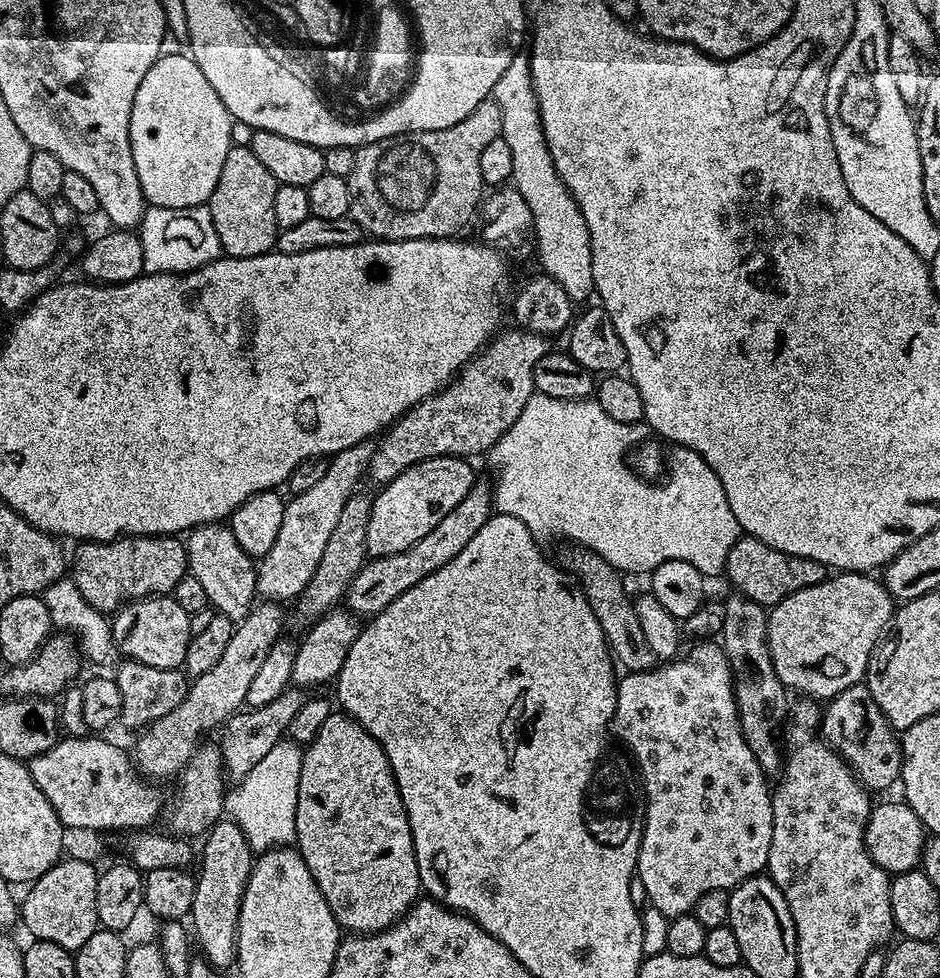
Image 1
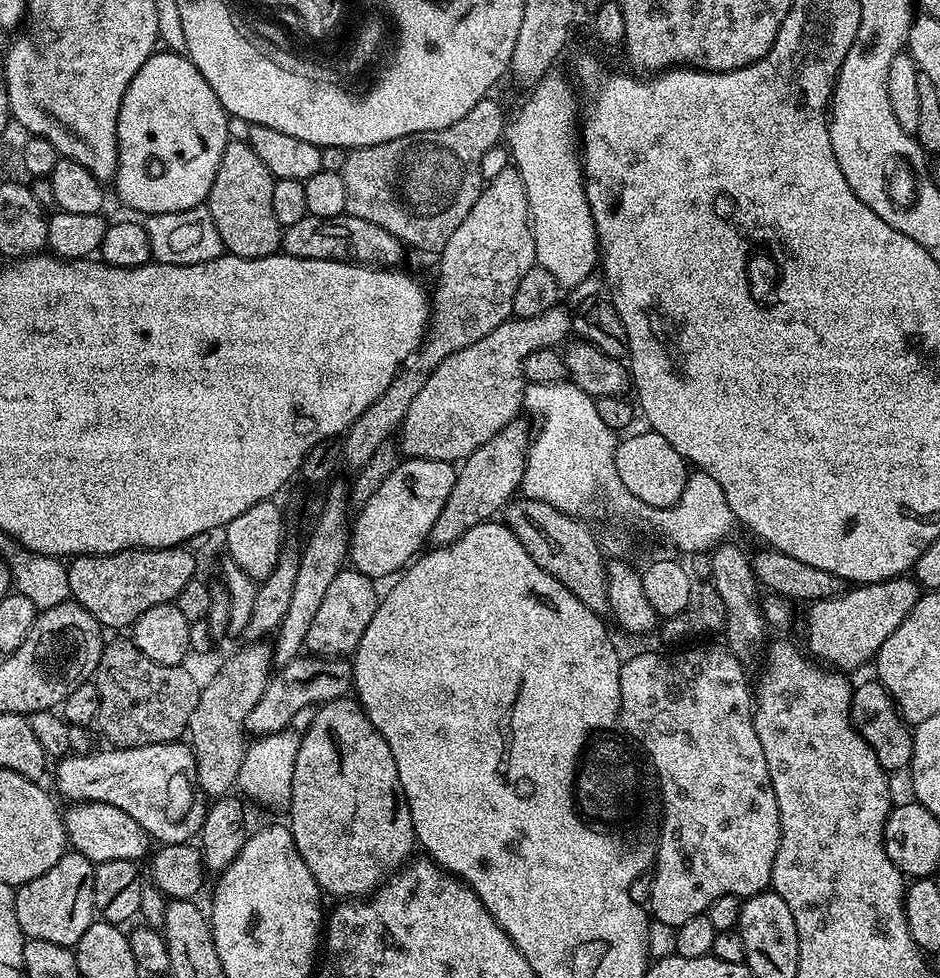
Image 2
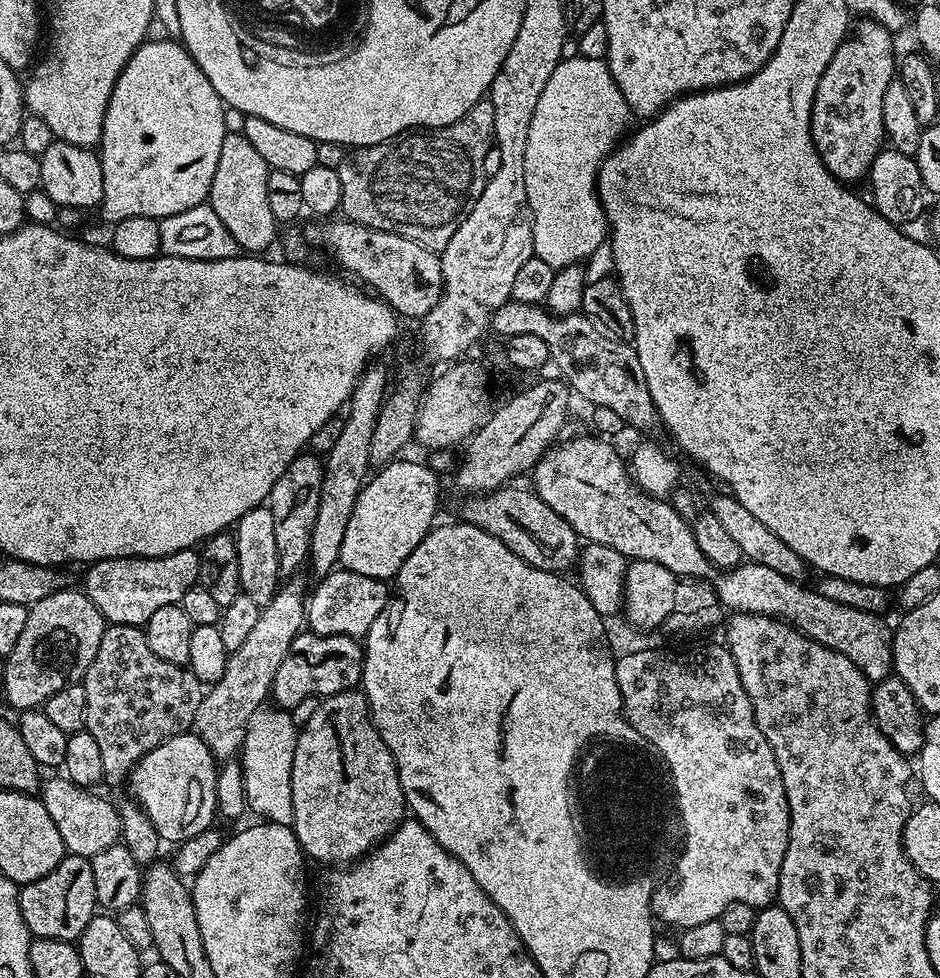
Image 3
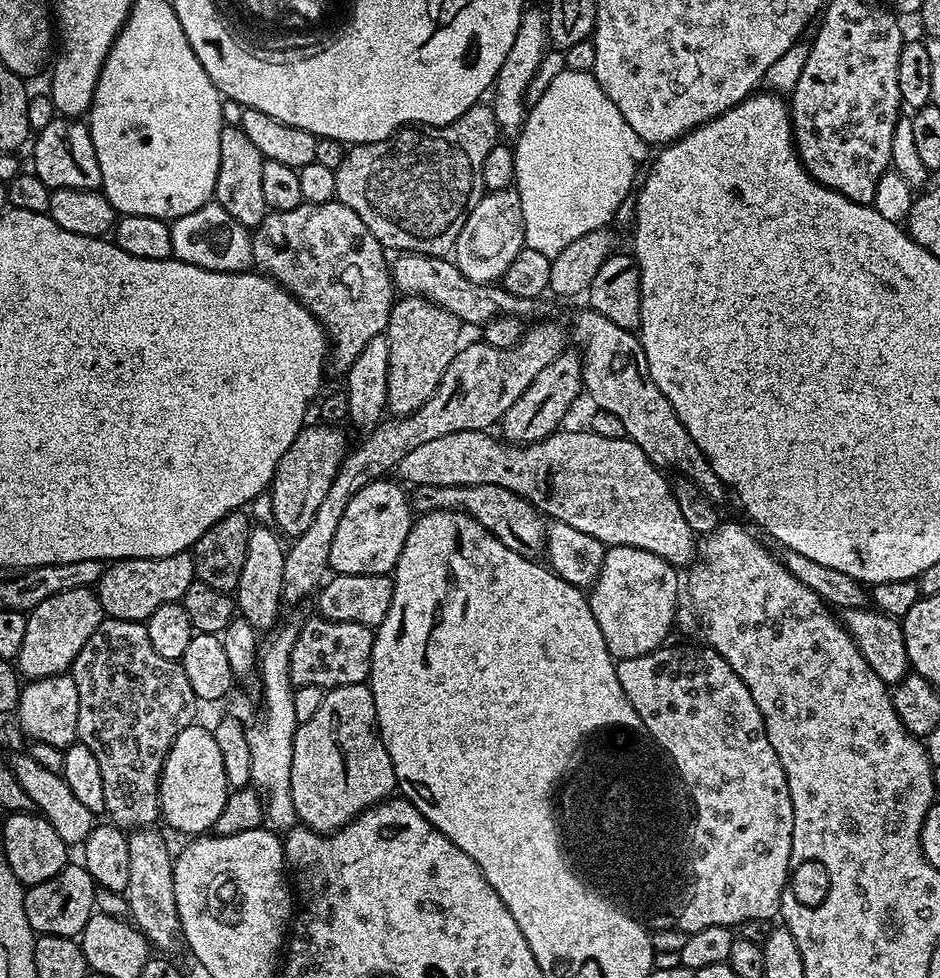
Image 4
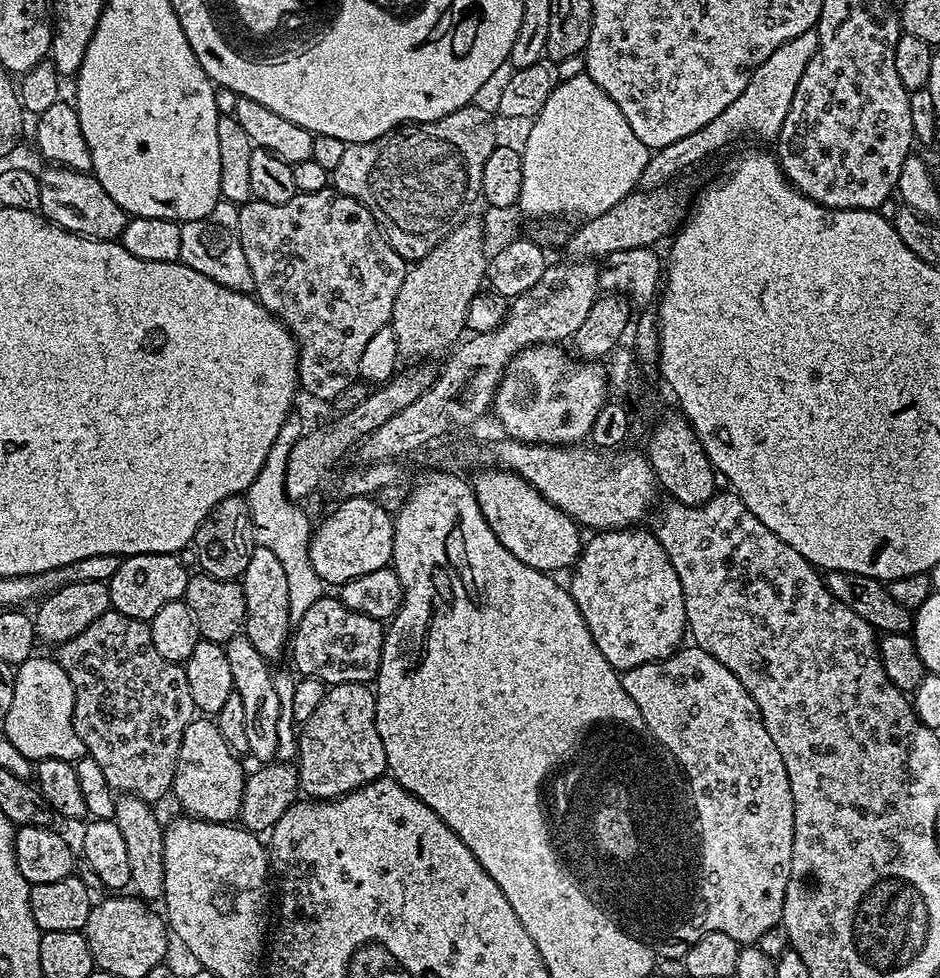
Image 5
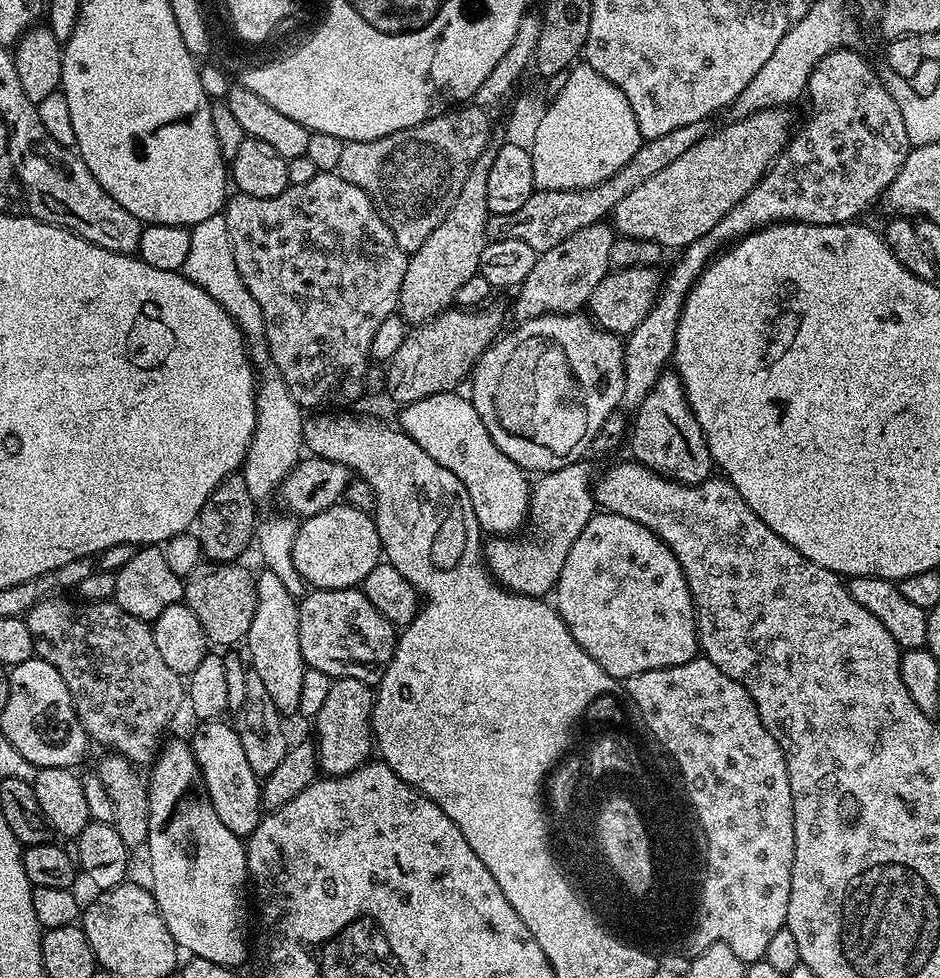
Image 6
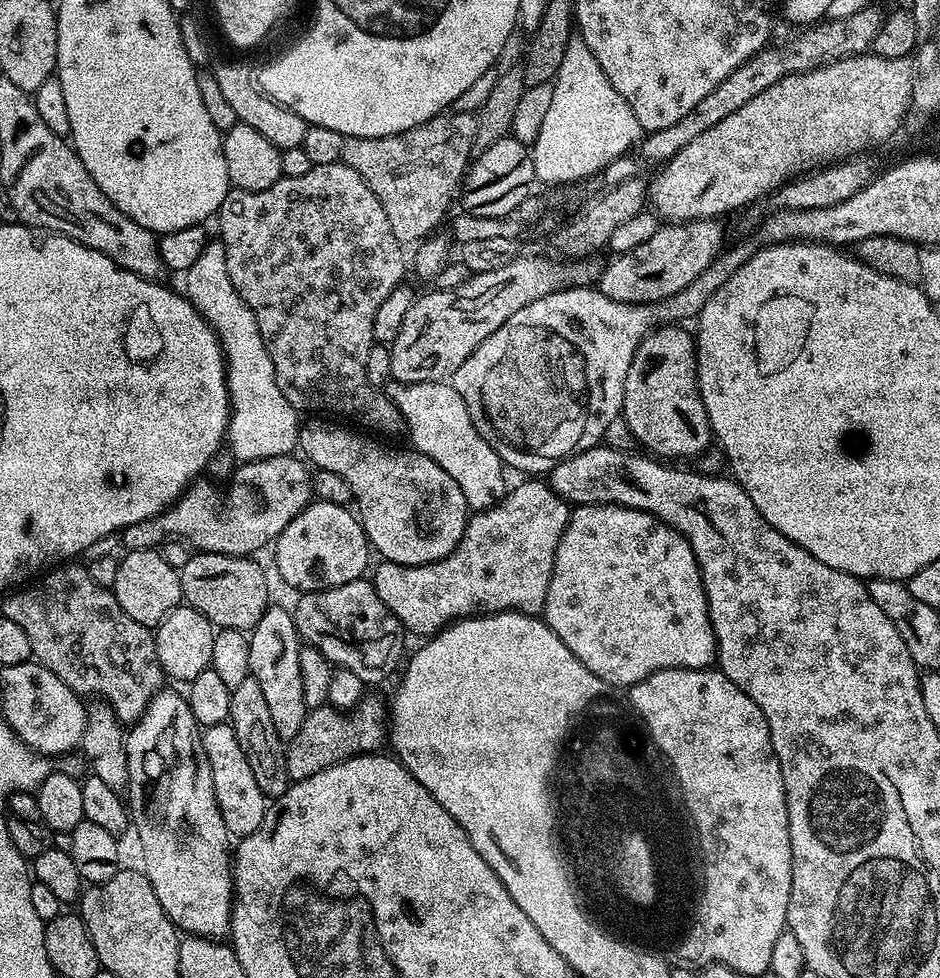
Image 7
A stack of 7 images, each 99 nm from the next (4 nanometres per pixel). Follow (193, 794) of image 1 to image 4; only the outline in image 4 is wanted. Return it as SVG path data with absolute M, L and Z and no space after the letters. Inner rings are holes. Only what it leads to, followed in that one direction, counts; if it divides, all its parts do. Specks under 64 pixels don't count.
M536 324L525 331L513 348L495 348L483 342L467 344L465 343L457 351L450 366L446 366L446 374L442 374L442 382L438 386L438 390L434 390L434 394L421 408L412 415L381 421L372 432L363 437L362 444L357 447L355 445L344 457L334 482L330 482L330 491L326 493L326 498L322 498L322 506L318 506L314 522L310 522L310 527L287 545L282 566L282 590L285 605L296 604L299 600L306 599L308 595L311 597L325 583L330 572L328 566L330 542L334 542L334 530L338 530L338 522L342 522L344 508L350 502L353 494L362 490L362 486L366 486L371 480L387 477L398 466L398 462L402 462L402 458L406 454L417 446L431 442L434 438L442 438L442 434L454 434L462 430L482 432L491 429L491 424L499 425L503 421L506 410L510 410L510 406L514 406L514 402L518 402L518 398L526 390L526 386L530 386L530 382L534 382L534 378L538 378L539 372L545 366L550 366L550 362L554 362L554 358L558 358L560 352L565 351L566 328L565 325L563 328L560 324Z

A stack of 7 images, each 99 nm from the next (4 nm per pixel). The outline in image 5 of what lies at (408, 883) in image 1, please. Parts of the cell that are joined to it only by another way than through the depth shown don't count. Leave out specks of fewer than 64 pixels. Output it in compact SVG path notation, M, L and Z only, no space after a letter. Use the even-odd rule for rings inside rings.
M333 684L327 689L318 710L298 732L298 755L294 761L300 776L300 790L314 800L335 800L347 792L356 792L362 786L381 779L388 772L386 750L378 738L376 725L376 694L368 684Z

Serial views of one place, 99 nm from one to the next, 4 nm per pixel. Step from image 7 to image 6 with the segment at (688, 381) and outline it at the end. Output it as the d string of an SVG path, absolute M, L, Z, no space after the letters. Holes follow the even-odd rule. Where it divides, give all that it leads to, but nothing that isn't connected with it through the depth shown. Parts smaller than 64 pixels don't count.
M661 371L650 394L646 394L639 408L635 409L634 416L636 429L630 432L630 456L637 464L645 464L650 470L667 476L669 480L677 480L680 484L701 484L713 475L712 452L702 434L702 426L698 426L698 418L694 418L684 384L675 371Z

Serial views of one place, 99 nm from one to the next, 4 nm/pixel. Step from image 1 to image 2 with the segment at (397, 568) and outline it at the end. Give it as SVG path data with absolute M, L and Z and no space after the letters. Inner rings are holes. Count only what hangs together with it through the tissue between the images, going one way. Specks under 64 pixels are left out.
M524 418L511 420L510 423L486 446L478 446L474 454L470 454L459 465L454 490L450 490L450 498L446 498L446 506L428 535L428 544L443 546L460 540L466 530L474 530L474 526L485 524L497 514L503 513L510 501L520 492L520 482L524 477L524 463L528 457L530 428Z

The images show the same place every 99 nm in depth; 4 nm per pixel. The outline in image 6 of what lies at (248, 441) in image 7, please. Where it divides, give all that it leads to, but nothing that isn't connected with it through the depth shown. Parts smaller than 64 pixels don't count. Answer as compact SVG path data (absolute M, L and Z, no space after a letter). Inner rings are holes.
M217 214L206 218L206 222L191 225L191 229L190 255L186 257L182 274L190 282L202 286L202 290L206 290L206 294L210 294L210 298L214 298L214 302L218 302L218 306L222 306L222 310L234 318L250 349L253 365L258 369L256 429L242 465L242 475L250 494L257 502L264 502L271 492L273 495L279 489L290 470L302 459L306 416L300 404L294 402L290 390L286 390L286 382L268 353L262 306L258 306L254 294L246 290L242 274L238 274L238 262L234 262L234 246L230 242L230 230L226 230L226 218L223 214Z

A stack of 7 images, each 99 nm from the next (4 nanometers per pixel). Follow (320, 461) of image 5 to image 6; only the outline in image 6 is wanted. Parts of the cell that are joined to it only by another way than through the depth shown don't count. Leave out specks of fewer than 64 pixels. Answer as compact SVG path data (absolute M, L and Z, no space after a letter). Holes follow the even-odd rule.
M489 306L473 310L451 308L427 323L413 327L398 354L387 361L388 377L384 383L387 399L397 400L397 405L403 406L430 394L455 391L501 331L502 312Z

